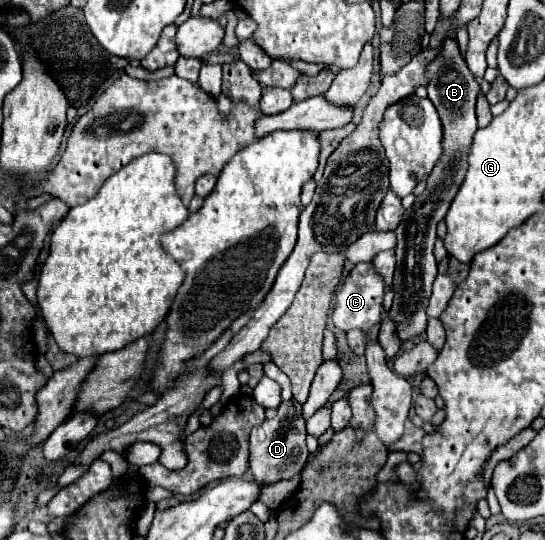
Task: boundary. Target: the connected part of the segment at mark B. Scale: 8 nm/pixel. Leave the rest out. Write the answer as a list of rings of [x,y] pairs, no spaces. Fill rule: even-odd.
[[[443,41],[443,51],[437,55],[437,59],[429,65],[427,77],[431,79],[427,91],[429,99],[435,105],[441,125],[443,125],[443,157],[435,163],[435,169],[427,177],[425,193],[415,197],[415,203],[411,209],[405,211],[403,221],[395,229],[397,233],[397,269],[395,269],[395,301],[389,311],[389,317],[397,323],[397,333],[403,343],[409,343],[417,339],[421,333],[425,333],[427,327],[427,301],[431,297],[431,285],[437,277],[437,263],[433,257],[433,243],[437,239],[435,227],[445,217],[455,193],[459,191],[459,185],[463,183],[463,177],[467,173],[467,153],[473,145],[473,135],[477,131],[477,117],[475,117],[475,99],[479,93],[479,85],[473,79],[471,71],[467,69],[467,63],[459,51],[457,41]]]

